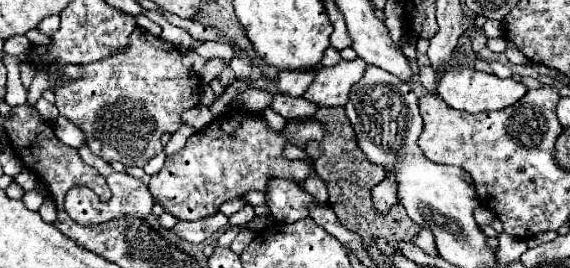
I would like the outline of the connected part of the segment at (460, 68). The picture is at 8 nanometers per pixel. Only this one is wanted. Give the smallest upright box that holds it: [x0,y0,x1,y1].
[437,65,527,113]

